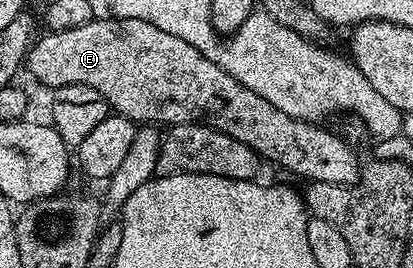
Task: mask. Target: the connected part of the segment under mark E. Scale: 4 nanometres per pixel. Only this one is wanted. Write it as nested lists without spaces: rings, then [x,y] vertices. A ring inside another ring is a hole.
[[[93,17],[85,25],[77,25],[77,29],[47,31],[43,36],[40,34],[27,53],[25,71],[48,89],[65,85],[89,85],[89,89],[97,89],[97,93],[105,97],[112,112],[133,119],[139,125],[201,123],[204,127],[212,127],[249,145],[249,149],[253,149],[260,160],[267,162],[268,159],[271,163],[280,163],[285,170],[292,171],[311,183],[350,187],[359,180],[361,159],[355,156],[354,149],[341,136],[326,131],[323,128],[326,126],[306,123],[303,119],[281,113],[277,105],[269,105],[265,97],[253,93],[253,89],[245,89],[241,81],[229,77],[225,69],[221,69],[219,64],[209,61],[201,52],[193,49],[189,41],[181,41],[181,37],[165,33],[165,29],[157,29],[157,25],[149,21],[106,18]]]

